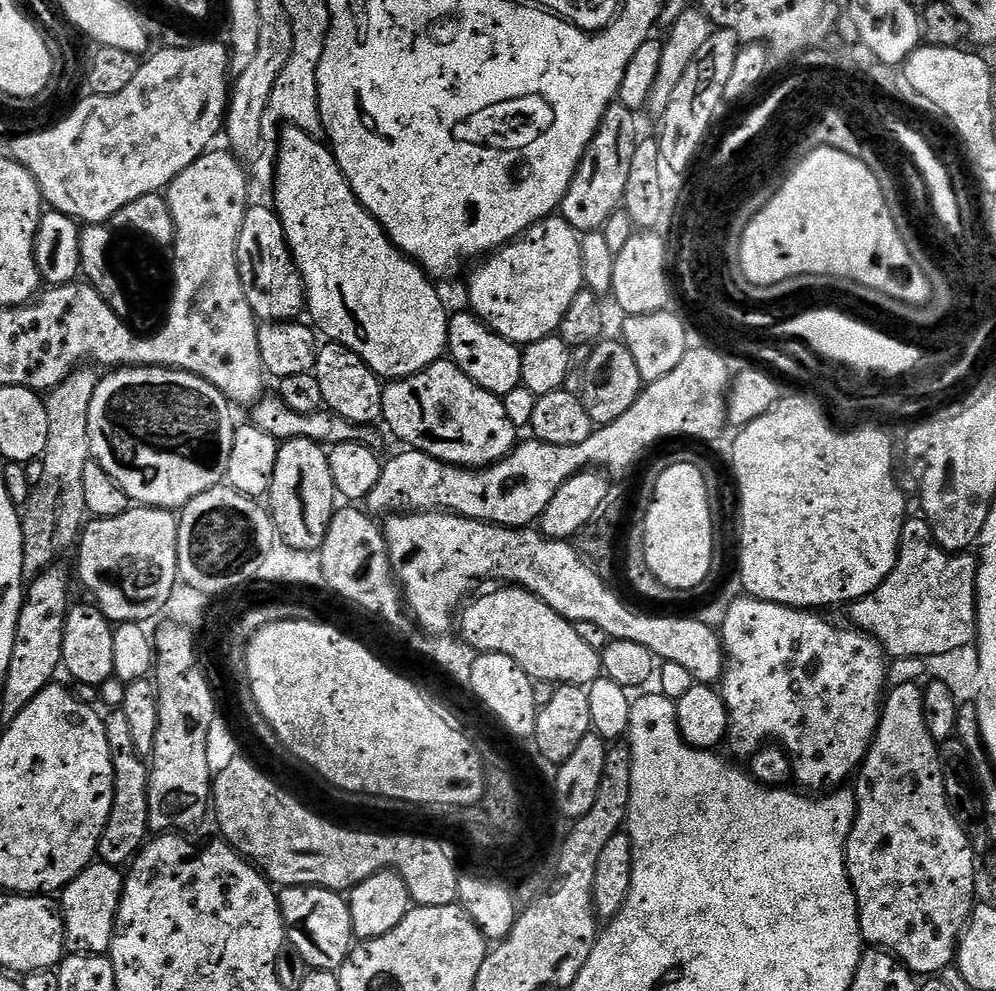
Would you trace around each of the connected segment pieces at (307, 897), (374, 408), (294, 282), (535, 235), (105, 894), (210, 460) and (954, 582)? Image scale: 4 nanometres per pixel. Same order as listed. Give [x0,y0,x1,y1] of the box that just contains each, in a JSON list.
[[280,886,354,972],[314,342,384,426],[238,206,305,321],[468,214,586,346],[58,862,124,956],[90,366,237,510],[847,518,980,661]]

